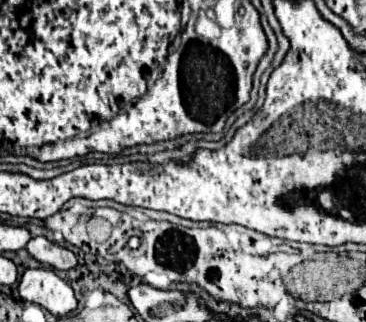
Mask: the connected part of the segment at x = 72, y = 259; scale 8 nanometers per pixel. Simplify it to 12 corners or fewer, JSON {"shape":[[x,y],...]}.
{"shape":[[32,237],[30,257],[52,269],[76,267],[76,255],[46,237]]}

